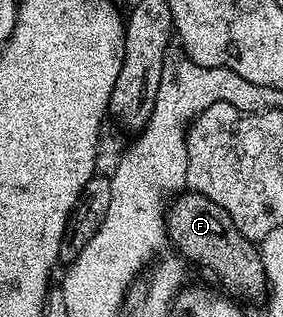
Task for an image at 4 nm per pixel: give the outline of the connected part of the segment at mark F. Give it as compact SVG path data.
M193 192L179 193L166 208L166 236L169 245L174 245L179 250L175 251L183 259L207 266L222 281L221 289L229 292L235 299L262 298L267 293L259 247L245 238L236 224L232 224L228 212L224 212L220 204L208 200L208 196Z

